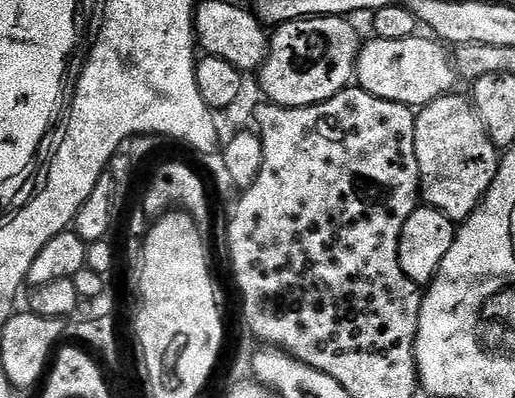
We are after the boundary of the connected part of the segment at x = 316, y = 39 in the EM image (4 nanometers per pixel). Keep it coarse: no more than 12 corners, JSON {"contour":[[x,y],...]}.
{"contour":[[346,17],[280,23],[256,78],[278,107],[355,82],[363,40]]}

